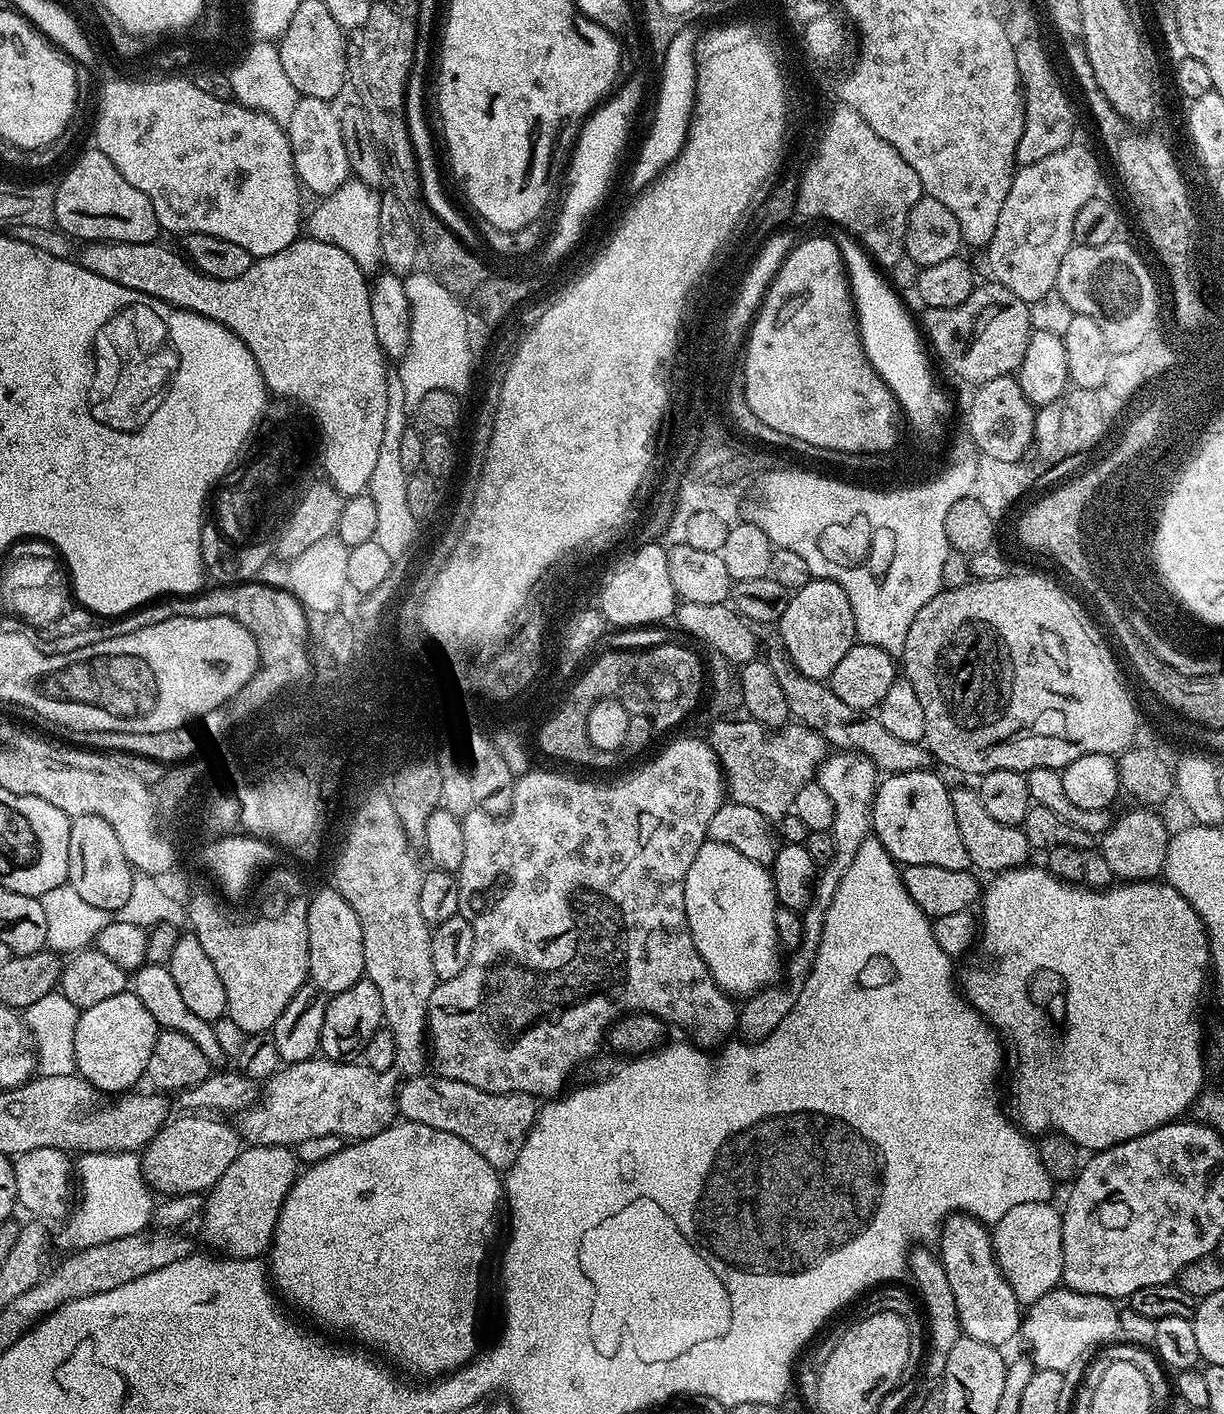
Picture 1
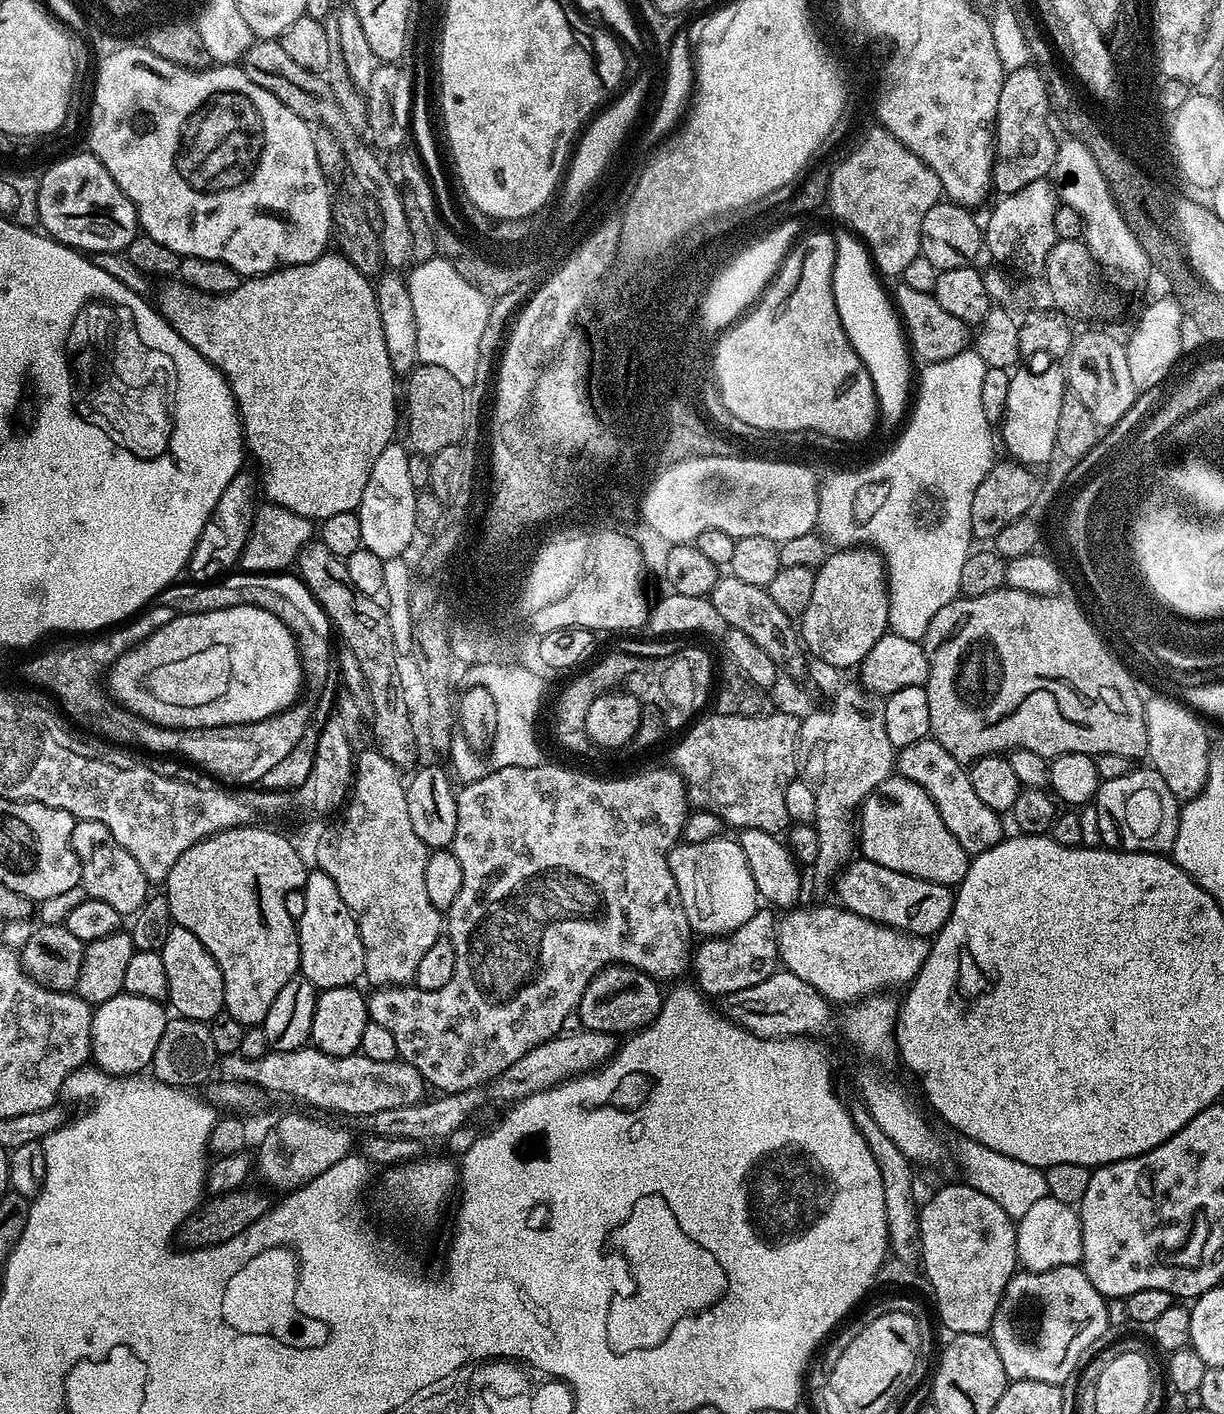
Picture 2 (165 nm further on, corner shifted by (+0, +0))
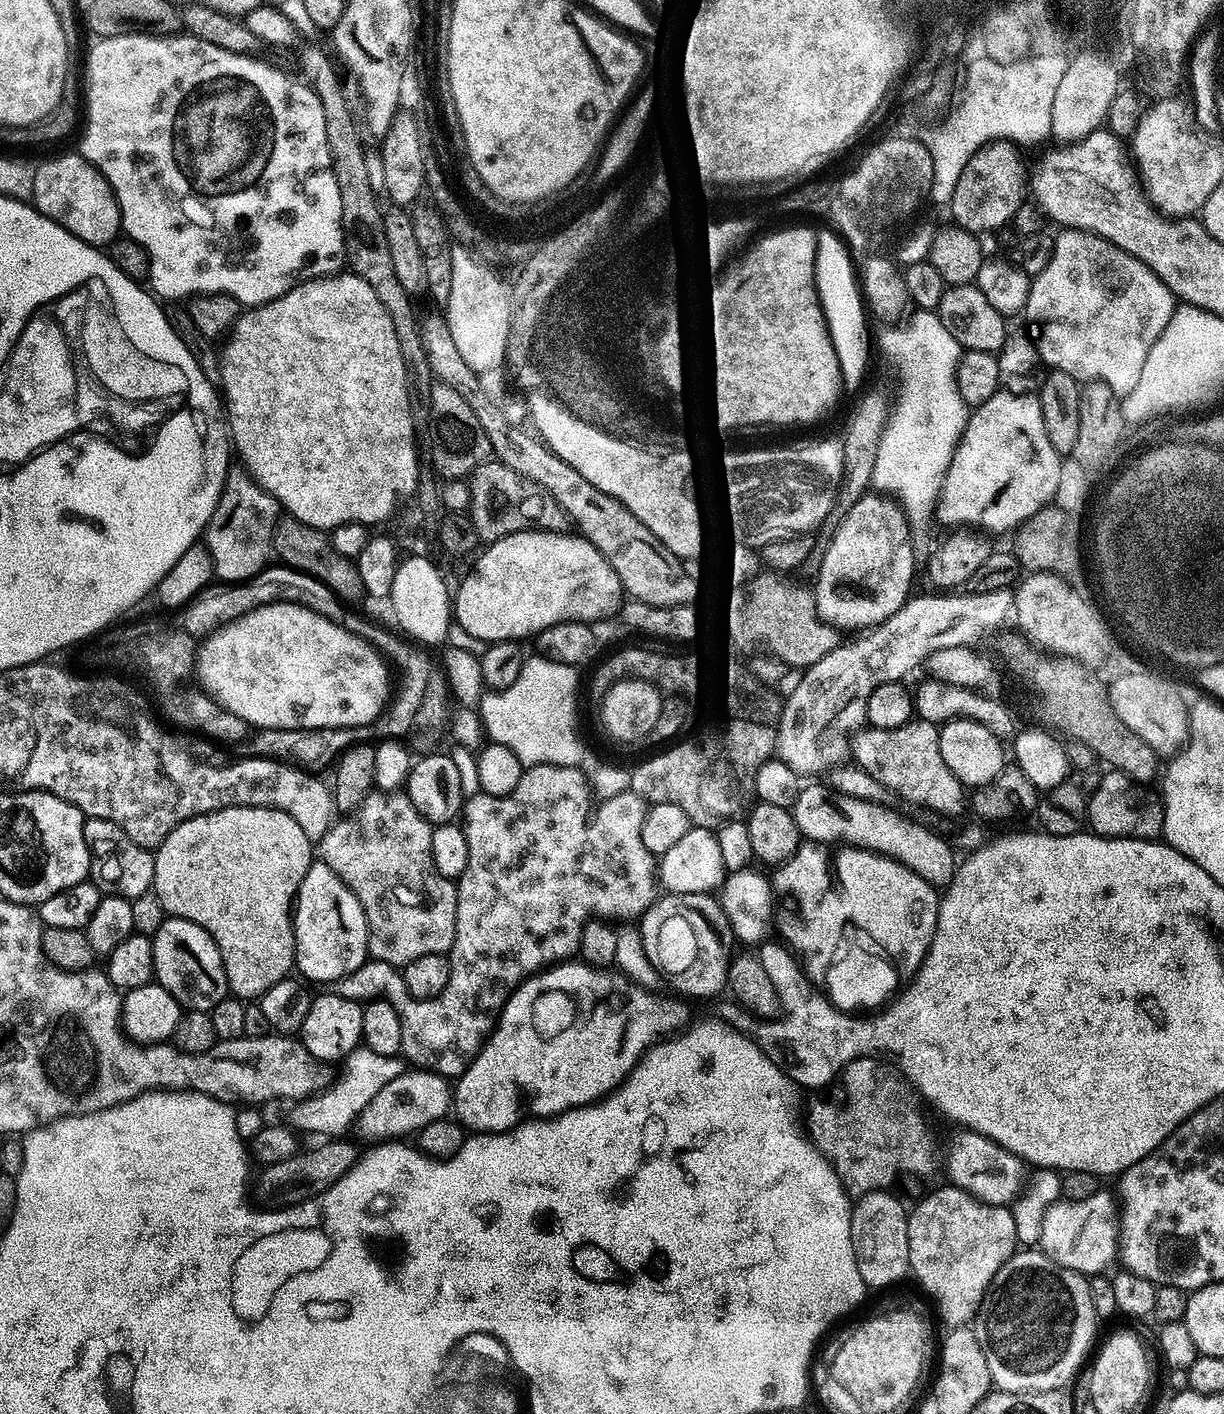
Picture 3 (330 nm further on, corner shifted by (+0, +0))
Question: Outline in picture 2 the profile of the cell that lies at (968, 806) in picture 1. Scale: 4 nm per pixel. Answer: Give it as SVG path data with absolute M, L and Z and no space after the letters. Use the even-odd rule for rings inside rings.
M931 738L919 740L899 749L894 768L899 775L920 784L922 790L930 794L934 806L938 806L938 814L942 814L942 822L946 822L946 830L958 838L958 846L962 846L969 857L982 854L1005 839L1001 813L990 810L986 802L980 801L978 794L974 794L974 786L970 786L968 768L956 761L948 751L942 750L938 741Z

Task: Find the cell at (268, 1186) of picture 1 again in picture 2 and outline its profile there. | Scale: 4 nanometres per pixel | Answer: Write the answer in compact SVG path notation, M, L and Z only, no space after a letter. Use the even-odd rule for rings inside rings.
M288 1112L265 1134L260 1153L255 1153L254 1164L258 1176L260 1172L261 1178L269 1184L269 1189L295 1190L318 1178L322 1170L330 1170L334 1162L342 1162L342 1158L352 1151L352 1136L346 1129L327 1124L324 1120L311 1120L300 1112Z

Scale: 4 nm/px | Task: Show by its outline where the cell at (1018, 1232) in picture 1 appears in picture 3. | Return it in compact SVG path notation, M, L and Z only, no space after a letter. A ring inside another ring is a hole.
M1105 1190L1091 1194L1090 1198L1082 1201L1059 1199L1046 1210L1046 1218L1042 1218L1042 1234L1038 1245L1039 1251L1047 1254L1058 1266L1066 1270L1074 1270L1089 1278L1101 1275L1118 1256L1118 1239L1120 1227L1118 1225L1118 1204L1110 1193Z

